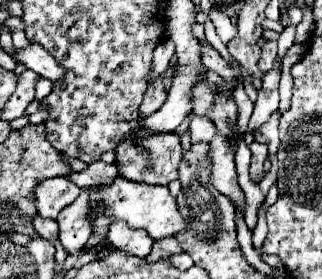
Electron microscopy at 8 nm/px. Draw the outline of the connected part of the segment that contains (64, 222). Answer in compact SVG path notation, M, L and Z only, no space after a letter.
M81 188L81 194L77 200L63 208L63 212L57 216L59 222L59 240L63 248L73 254L87 246L93 226L93 214L89 196L93 194L93 188Z

